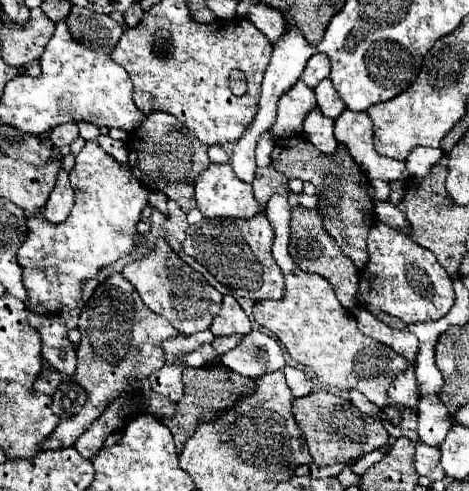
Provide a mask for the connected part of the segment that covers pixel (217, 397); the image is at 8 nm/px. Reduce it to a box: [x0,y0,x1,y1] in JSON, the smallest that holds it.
[162,367,246,453]

